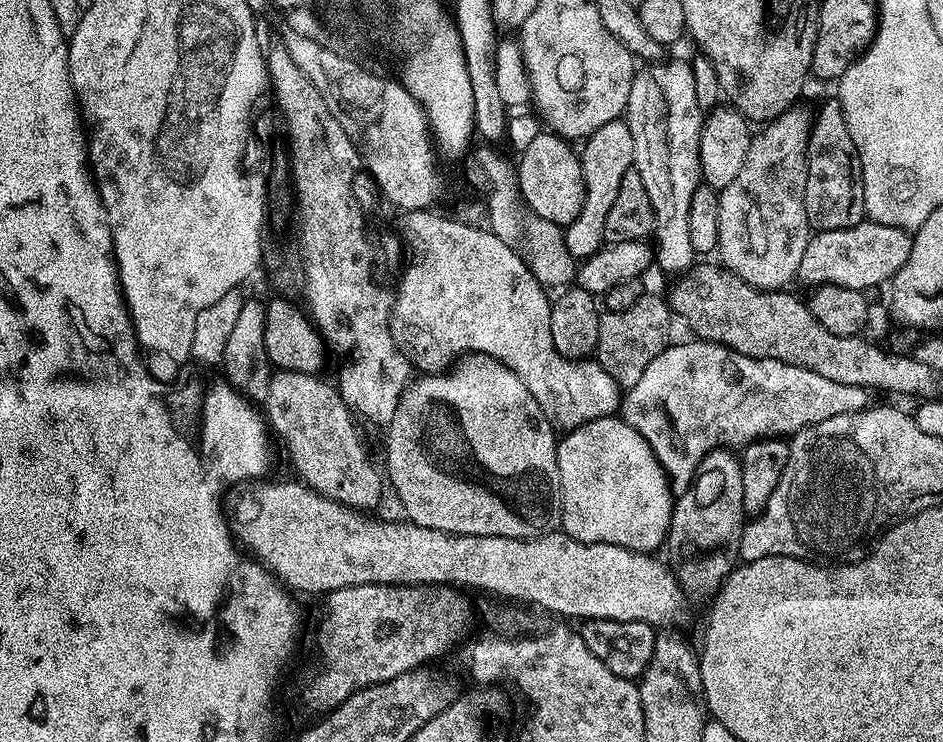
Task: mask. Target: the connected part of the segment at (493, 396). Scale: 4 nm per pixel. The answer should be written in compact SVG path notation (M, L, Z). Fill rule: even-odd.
M473 352L460 357L451 368L443 374L420 374L409 383L398 402L397 412L387 425L388 431L388 474L386 480L396 491L400 504L409 521L430 530L442 530L450 536L501 536L511 540L531 540L533 536L543 536L557 531L561 527L560 519L560 475L558 474L558 458L556 445L558 432L548 415L538 406L534 394L518 378L514 370L510 370L493 356L481 352Z

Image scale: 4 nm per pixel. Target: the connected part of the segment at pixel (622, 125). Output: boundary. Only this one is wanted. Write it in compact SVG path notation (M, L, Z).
M618 119L606 122L602 130L594 130L594 134L590 134L583 141L582 147L578 152L584 179L582 210L578 210L578 218L574 218L574 222L570 222L563 229L566 250L578 262L587 260L605 243L606 214L610 214L610 205L618 195L618 185L626 175L626 170L634 167L634 138L627 123Z

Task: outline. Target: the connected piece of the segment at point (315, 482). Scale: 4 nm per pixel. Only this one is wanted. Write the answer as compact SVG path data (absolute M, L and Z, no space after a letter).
M275 371L268 381L267 398L264 401L264 414L269 427L280 436L288 456L298 472L297 476L313 491L329 500L338 501L355 511L370 512L376 507L382 496L383 477L380 476L364 450L356 426L354 414L346 405L339 389L333 384L322 380L315 374L298 371Z

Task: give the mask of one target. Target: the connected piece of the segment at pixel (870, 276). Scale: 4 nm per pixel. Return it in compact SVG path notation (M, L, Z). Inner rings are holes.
M864 219L853 228L842 230L830 230L829 232L816 232L806 246L806 254L802 254L802 266L800 267L799 283L807 286L819 286L822 284L837 284L847 288L869 290L878 284L887 285L893 276L906 266L906 258L910 258L913 237L905 229L898 226L882 226L873 220Z

